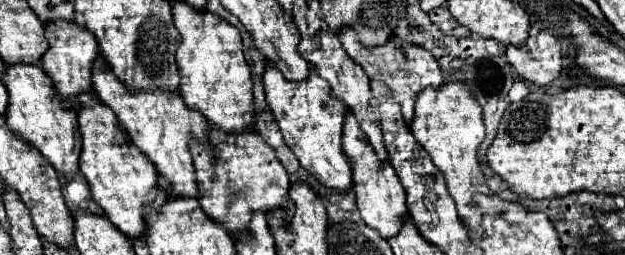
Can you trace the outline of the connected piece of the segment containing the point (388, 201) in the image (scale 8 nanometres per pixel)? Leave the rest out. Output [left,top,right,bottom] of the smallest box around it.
[342,111,406,237]

